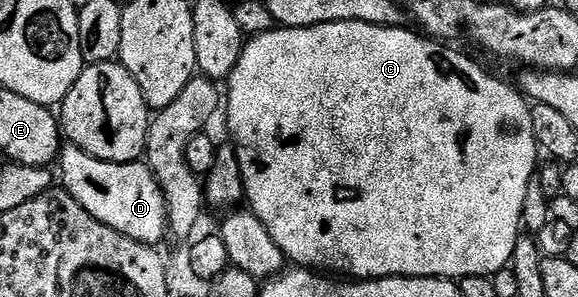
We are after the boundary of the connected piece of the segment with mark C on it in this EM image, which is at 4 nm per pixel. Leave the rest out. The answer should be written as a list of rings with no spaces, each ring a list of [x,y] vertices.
[[[339,21],[338,23],[320,23],[310,27],[283,27],[254,35],[248,40],[239,57],[239,65],[229,75],[227,80],[227,102],[223,107],[223,116],[229,122],[229,135],[234,147],[237,148],[239,157],[239,169],[243,169],[243,185],[245,186],[245,203],[248,210],[252,211],[263,225],[267,225],[267,233],[283,249],[286,260],[290,264],[301,269],[312,269],[318,273],[332,273],[337,277],[352,277],[357,281],[366,279],[452,279],[460,281],[467,277],[479,277],[480,275],[494,276],[506,270],[513,262],[515,245],[517,240],[522,238],[523,224],[521,214],[523,213],[523,201],[527,201],[527,189],[531,181],[538,174],[539,148],[535,141],[535,129],[531,129],[531,107],[524,94],[516,86],[508,87],[501,79],[496,79],[493,75],[488,75],[479,64],[473,59],[468,59],[465,55],[460,55],[457,51],[452,51],[452,46],[438,41],[432,37],[426,37],[416,30],[408,31],[408,26],[380,27],[370,23],[360,23],[359,21]]]

